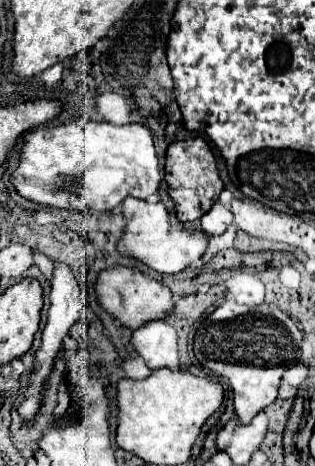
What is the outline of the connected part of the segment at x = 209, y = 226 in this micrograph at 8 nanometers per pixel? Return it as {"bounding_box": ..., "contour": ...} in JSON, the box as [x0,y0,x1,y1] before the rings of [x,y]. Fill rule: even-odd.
{"bounding_box":[201,201,233,235],"contour":[[[217,201],[217,203],[201,217],[201,227],[203,227],[203,231],[207,231],[209,235],[221,235],[221,233],[225,233],[225,229],[229,227],[231,221],[233,221],[233,213]]]}

